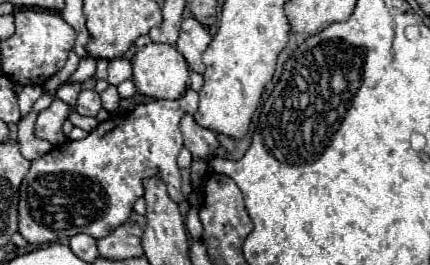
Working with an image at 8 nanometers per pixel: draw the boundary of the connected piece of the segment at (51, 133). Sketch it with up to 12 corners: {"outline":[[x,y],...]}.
{"outline":[[59,98],[37,114],[35,134],[61,144],[61,124],[73,110]]}

